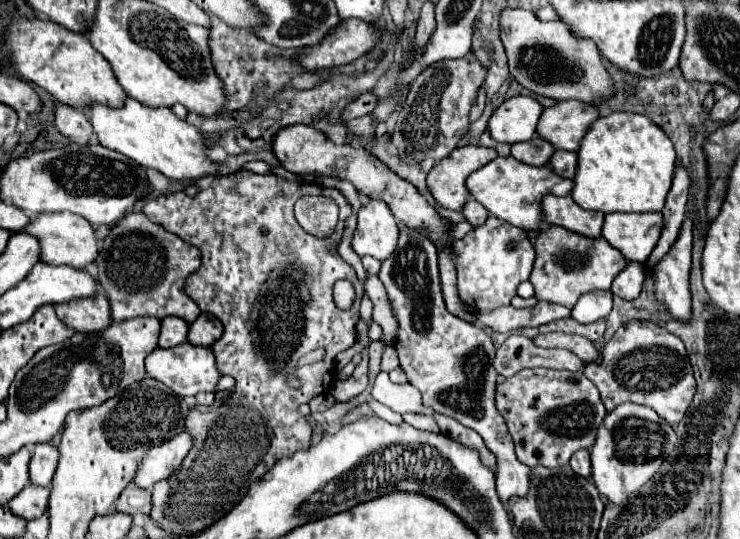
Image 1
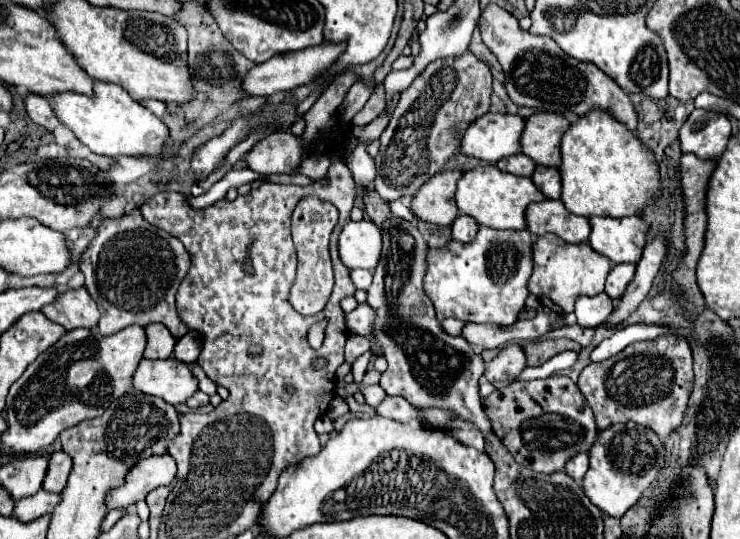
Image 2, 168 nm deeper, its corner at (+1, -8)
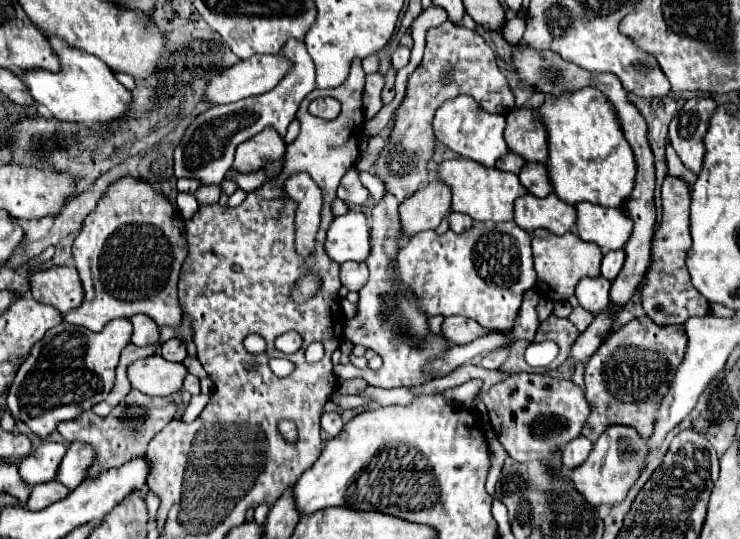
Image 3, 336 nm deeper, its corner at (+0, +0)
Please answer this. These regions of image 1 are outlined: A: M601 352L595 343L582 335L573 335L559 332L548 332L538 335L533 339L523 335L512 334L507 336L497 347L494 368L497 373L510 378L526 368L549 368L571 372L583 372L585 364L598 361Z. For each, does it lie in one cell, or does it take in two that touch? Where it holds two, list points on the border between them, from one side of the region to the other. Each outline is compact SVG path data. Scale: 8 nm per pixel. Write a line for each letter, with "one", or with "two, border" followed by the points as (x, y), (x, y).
A: two, border (533, 340), (537, 346), (561, 347), (570, 350), (584, 364)

